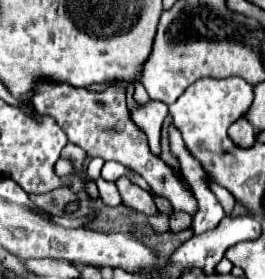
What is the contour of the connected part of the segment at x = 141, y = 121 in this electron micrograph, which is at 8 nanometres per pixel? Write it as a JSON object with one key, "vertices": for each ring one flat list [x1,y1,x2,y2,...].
{"vertices":[[152,101,148,105,142,105,142,111,138,111,138,115,134,115,134,123,138,125,138,129,142,129,148,137,148,145,150,151,160,157,160,131,162,131,162,123,168,117,168,105,160,103,160,101]]}

